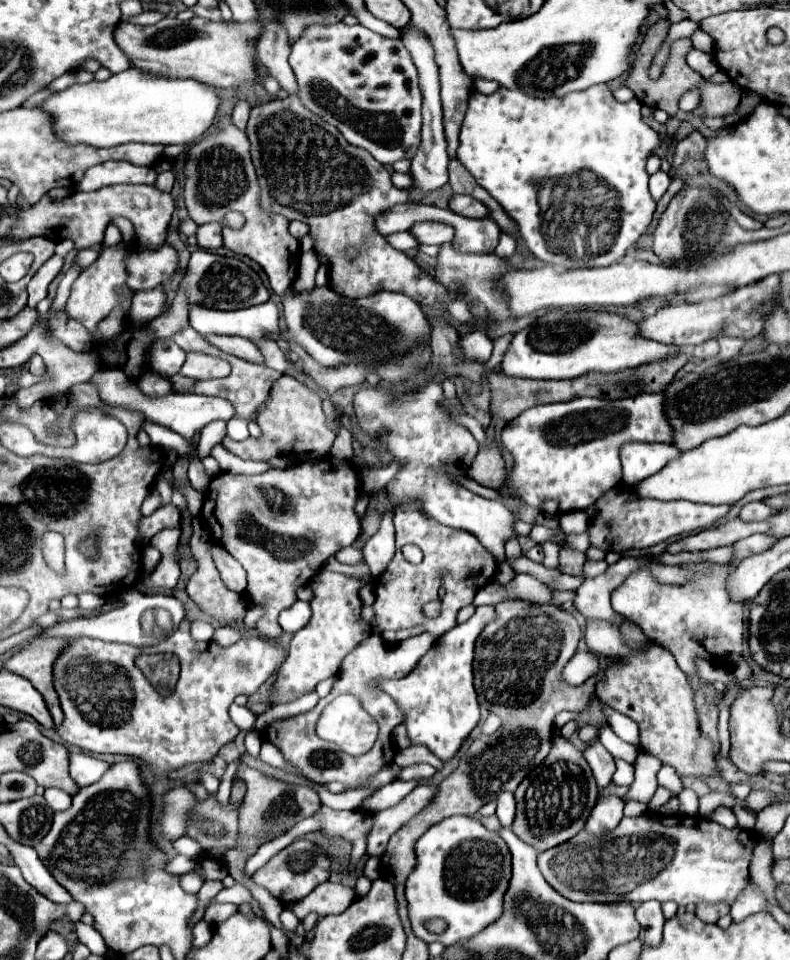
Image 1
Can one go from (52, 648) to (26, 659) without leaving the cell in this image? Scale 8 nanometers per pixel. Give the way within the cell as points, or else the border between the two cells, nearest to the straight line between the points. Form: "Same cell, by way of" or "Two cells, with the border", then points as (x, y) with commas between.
Same cell, by way of (38, 647)

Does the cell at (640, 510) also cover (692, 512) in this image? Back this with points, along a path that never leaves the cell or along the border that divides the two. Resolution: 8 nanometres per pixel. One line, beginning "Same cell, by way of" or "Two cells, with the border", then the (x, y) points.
Same cell, by way of (665, 511)

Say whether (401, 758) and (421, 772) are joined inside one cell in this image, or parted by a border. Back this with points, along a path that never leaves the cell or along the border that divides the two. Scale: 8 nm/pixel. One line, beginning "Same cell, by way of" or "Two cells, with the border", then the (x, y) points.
Two cells, with the border (400, 768), (406, 768), (416, 764), (430, 764), (432, 765), (432, 767), (435, 767), (438, 770)

